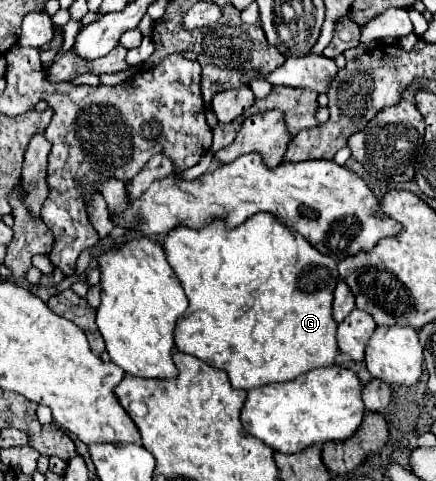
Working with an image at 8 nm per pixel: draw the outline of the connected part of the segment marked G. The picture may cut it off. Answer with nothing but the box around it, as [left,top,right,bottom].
[163,213,339,389]

